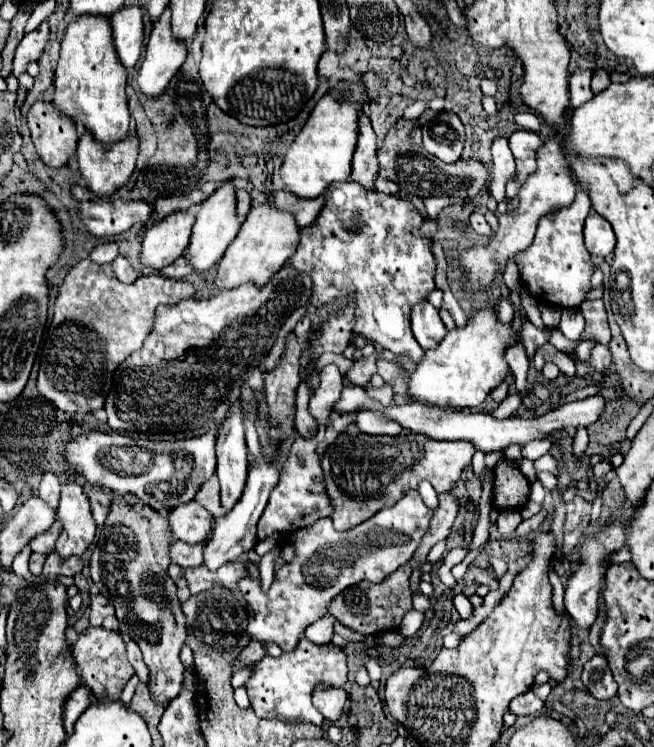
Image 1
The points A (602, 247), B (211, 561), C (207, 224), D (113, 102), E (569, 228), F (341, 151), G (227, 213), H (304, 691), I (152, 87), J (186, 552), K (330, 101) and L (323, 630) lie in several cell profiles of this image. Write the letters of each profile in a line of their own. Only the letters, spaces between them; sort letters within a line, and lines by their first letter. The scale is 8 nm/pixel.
A
B
C G
D
E
F K
H
I
J
L

